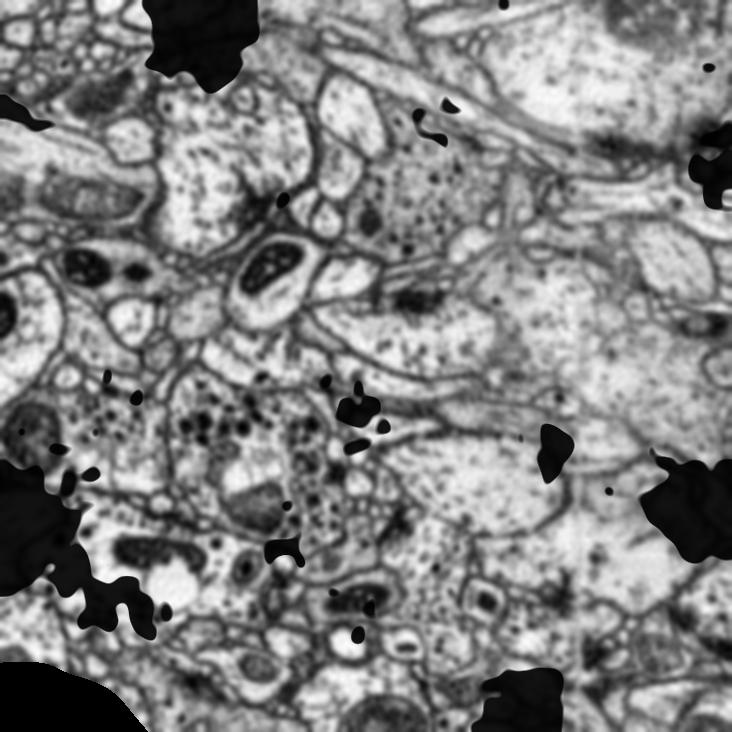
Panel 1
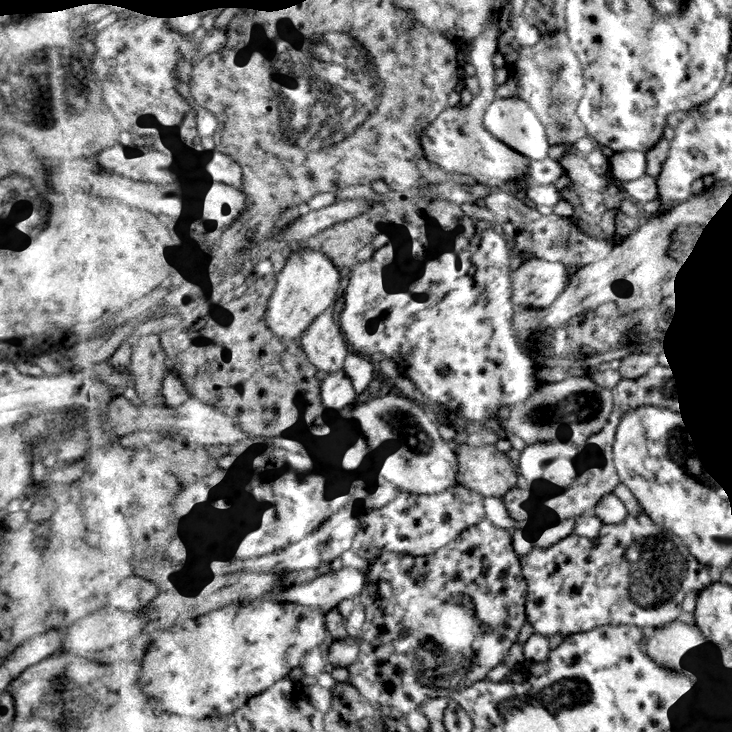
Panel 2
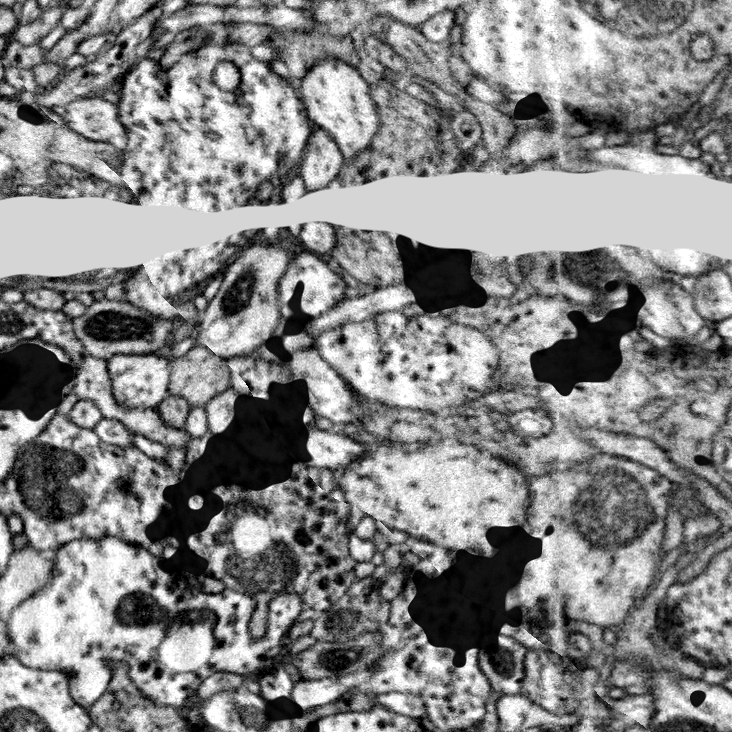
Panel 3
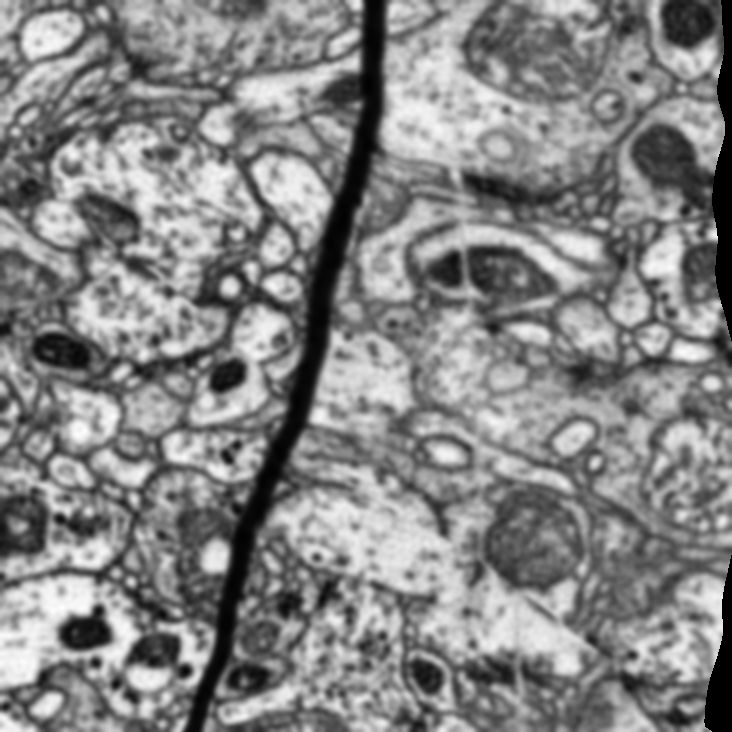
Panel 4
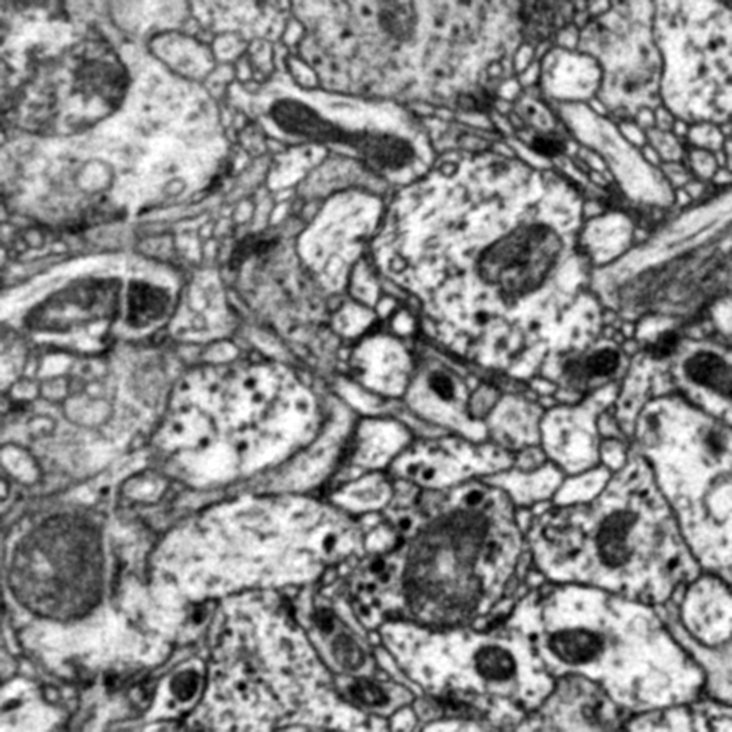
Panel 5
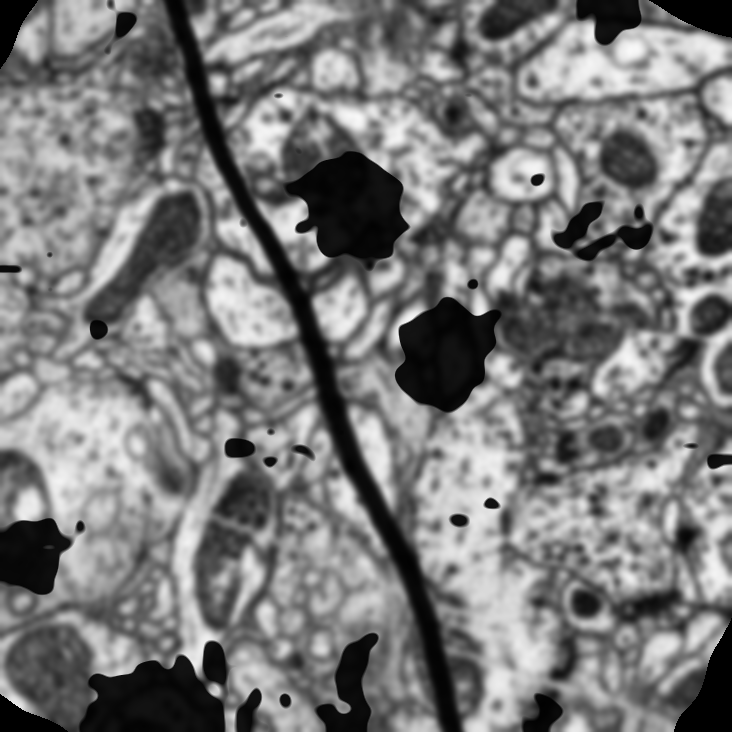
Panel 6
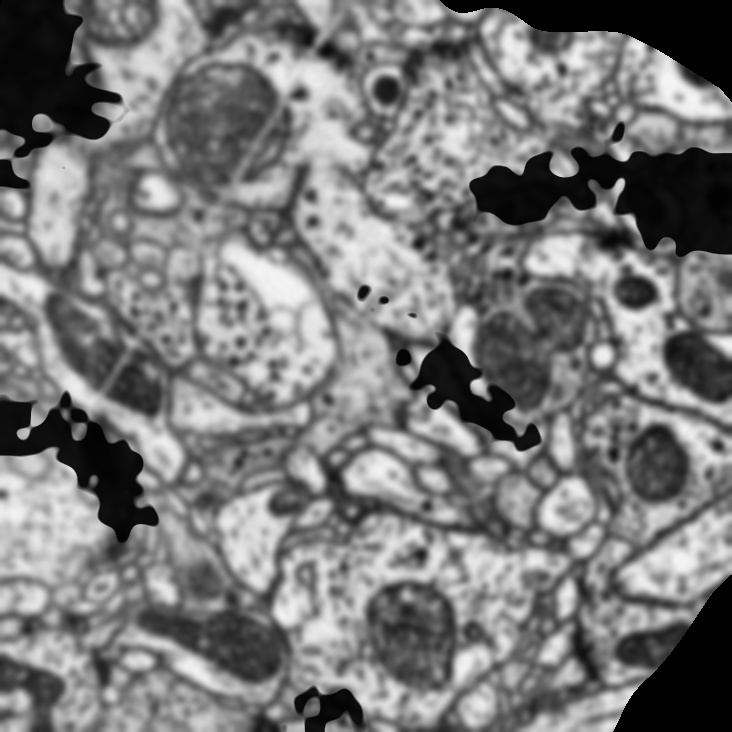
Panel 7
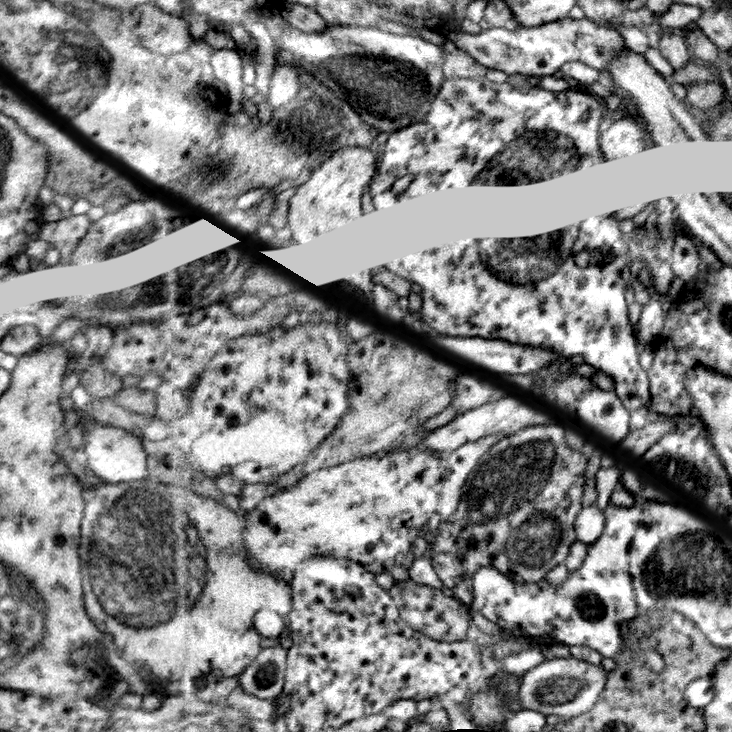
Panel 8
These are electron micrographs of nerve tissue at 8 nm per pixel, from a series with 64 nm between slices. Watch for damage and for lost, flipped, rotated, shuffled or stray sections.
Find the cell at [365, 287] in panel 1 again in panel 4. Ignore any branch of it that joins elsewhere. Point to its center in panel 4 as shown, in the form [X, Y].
[260, 333]

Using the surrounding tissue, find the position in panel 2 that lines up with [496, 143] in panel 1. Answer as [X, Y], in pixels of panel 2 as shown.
[165, 326]

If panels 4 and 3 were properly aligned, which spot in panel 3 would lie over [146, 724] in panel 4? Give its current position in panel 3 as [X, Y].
[182, 700]

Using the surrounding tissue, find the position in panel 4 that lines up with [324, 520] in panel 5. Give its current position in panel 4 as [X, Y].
[285, 507]

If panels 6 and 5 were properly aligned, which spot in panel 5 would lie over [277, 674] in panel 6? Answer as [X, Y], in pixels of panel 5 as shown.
[0, 397]

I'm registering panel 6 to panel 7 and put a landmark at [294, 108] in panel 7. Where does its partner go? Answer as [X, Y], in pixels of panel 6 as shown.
[492, 649]

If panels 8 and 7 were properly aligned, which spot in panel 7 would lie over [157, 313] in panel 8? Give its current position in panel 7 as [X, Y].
[123, 335]

